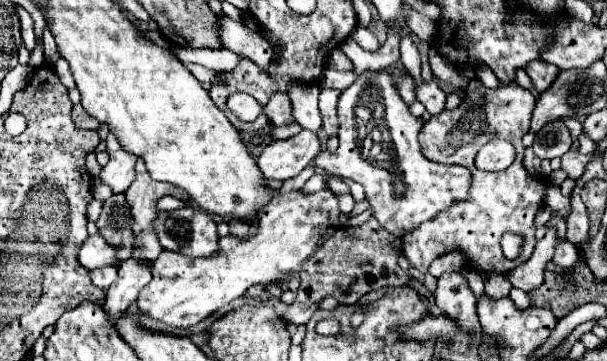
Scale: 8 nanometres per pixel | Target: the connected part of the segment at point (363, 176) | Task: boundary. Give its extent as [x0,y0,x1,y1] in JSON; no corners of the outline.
[314,72,470,236]

